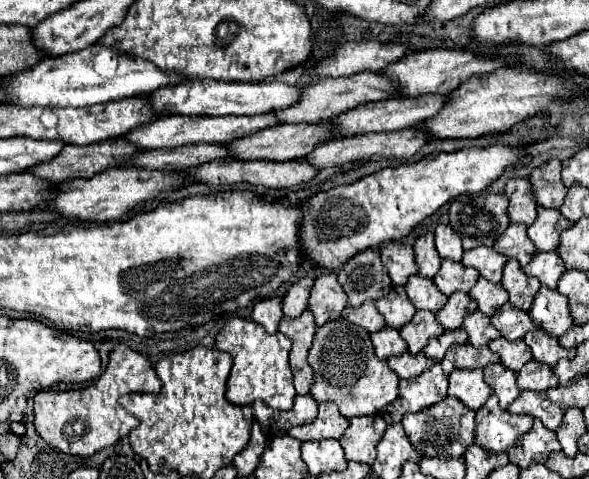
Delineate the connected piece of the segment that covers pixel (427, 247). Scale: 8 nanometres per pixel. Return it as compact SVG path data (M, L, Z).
M426 233L426 235L418 237L414 243L414 251L416 251L416 263L420 267L418 275L432 279L438 273L440 263L442 263L442 259L434 247L434 233Z

